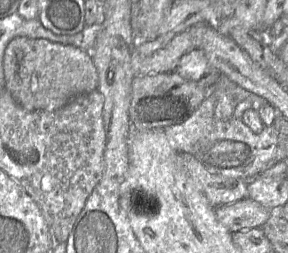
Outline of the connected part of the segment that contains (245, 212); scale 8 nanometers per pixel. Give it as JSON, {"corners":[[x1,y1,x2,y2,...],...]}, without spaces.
{"corners":[[248,198,215,209,219,223,232,233,261,228,272,212,262,204]]}

